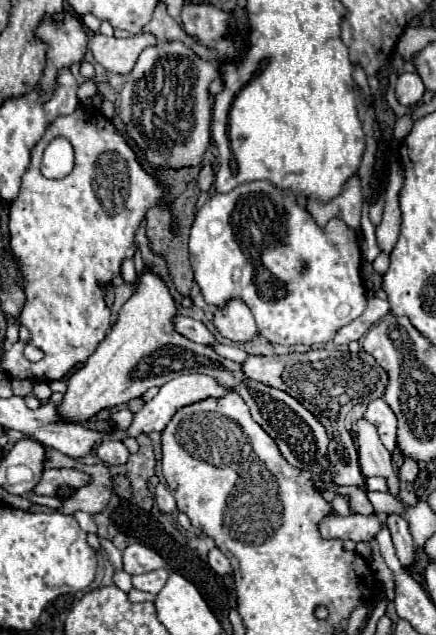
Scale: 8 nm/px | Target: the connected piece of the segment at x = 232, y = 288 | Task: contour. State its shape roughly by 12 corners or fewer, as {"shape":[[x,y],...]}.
{"shape":[[269,181],[215,193],[189,259],[279,345],[367,307],[362,253]]}

